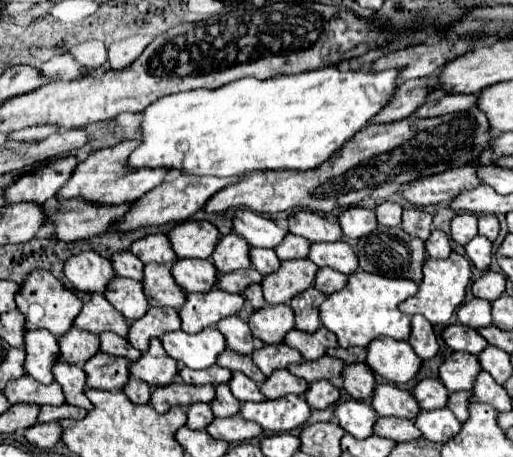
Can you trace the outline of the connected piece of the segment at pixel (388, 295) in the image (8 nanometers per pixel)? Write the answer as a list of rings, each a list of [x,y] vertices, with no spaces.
[[[357,270],[349,276],[349,282],[341,292],[331,294],[321,304],[323,326],[329,328],[339,338],[341,348],[369,346],[369,342],[379,336],[407,340],[411,336],[411,318],[407,314],[401,314],[401,310],[397,306],[403,300],[415,296],[417,290],[419,290],[417,282],[399,280],[399,278],[385,278],[379,274],[369,274],[369,272]]]

